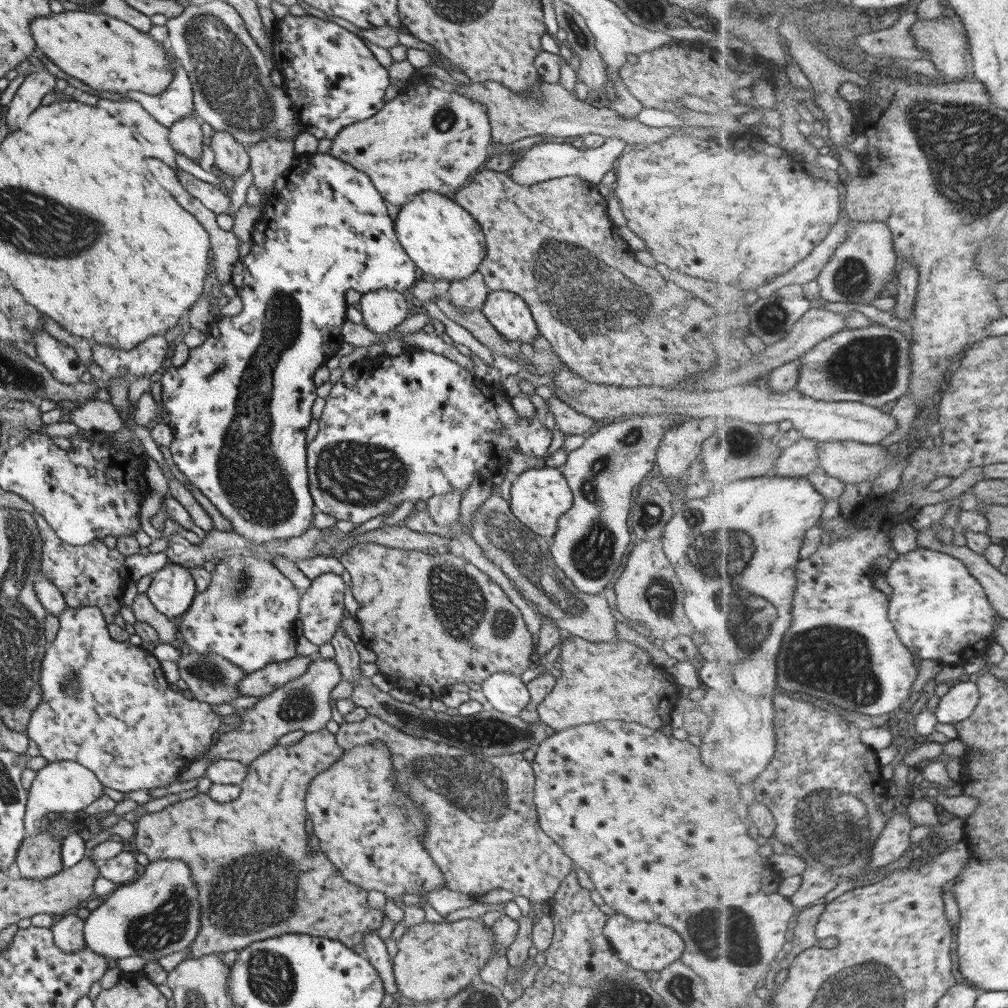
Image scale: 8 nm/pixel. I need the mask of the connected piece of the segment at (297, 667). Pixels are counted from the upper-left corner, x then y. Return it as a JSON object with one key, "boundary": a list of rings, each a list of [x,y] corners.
{"boundary":[[[314,654],[303,657],[295,656],[287,662],[268,663],[263,669],[245,674],[243,679],[237,683],[237,692],[239,696],[251,696],[251,698],[269,695],[283,684],[299,679],[315,657]]]}

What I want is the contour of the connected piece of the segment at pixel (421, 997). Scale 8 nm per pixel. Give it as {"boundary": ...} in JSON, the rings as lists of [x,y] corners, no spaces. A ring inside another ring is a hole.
{"boundary":[[[462,918],[453,922],[423,922],[411,925],[396,943],[397,952],[392,959],[392,971],[396,982],[398,1001],[417,1003],[448,1000],[461,992],[471,982],[471,976],[478,974],[481,967],[493,954],[490,945],[491,932],[480,918]]]}

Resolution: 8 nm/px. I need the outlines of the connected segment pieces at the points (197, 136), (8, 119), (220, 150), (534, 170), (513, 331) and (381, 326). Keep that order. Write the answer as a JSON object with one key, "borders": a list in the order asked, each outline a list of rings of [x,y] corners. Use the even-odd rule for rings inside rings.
{"borders":[[[[192,112],[190,116],[184,116],[177,122],[172,122],[168,128],[168,143],[177,154],[183,154],[193,162],[198,163],[201,156],[201,135],[200,121]]],[[[43,68],[31,71],[7,105],[4,116],[8,133],[15,132],[40,105],[40,100],[55,86],[56,78]]],[[[213,130],[211,150],[214,154],[214,166],[221,173],[235,181],[249,169],[249,157],[246,148],[241,146],[228,132]]],[[[619,137],[606,138],[597,149],[584,150],[576,149],[567,143],[539,143],[520,153],[519,160],[516,160],[513,167],[507,171],[507,176],[517,186],[525,187],[565,176],[577,176],[591,185],[597,185],[607,171],[613,170],[616,158],[627,148],[627,143]]],[[[488,291],[479,312],[504,340],[531,343],[538,336],[525,301],[512,292]]],[[[370,290],[361,294],[358,303],[363,317],[361,324],[378,335],[393,330],[408,316],[403,293],[396,290]]]]}

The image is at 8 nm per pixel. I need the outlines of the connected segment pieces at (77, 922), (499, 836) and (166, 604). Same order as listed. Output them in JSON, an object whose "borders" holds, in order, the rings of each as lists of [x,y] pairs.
{"borders":[[[[64,915],[50,926],[54,945],[61,952],[77,952],[84,947],[82,928],[84,921],[75,915]]],[[[369,715],[361,722],[339,725],[334,736],[341,750],[351,750],[354,746],[376,741],[387,747],[397,789],[407,791],[415,807],[428,816],[422,845],[442,874],[447,890],[456,890],[476,899],[477,894],[501,888],[527,898],[531,904],[540,900],[548,902],[560,882],[576,867],[538,825],[533,803],[534,774],[530,762],[522,753],[487,756],[427,738],[413,738]]],[[[167,562],[151,574],[146,591],[151,604],[171,620],[182,616],[195,594],[191,573],[181,565]]]]}

